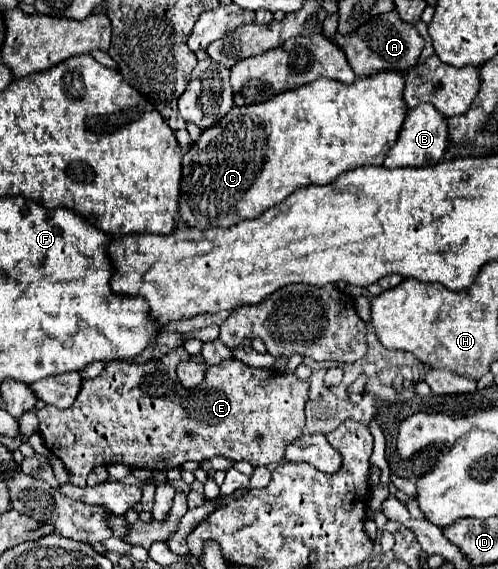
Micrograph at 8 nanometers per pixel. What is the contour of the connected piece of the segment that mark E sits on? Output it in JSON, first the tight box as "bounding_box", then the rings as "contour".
{"bounding_box":[35,347,309,487],"contour":[[[183,347],[143,365],[111,361],[107,363],[103,375],[83,381],[79,397],[69,409],[57,409],[51,405],[35,409],[45,447],[61,459],[69,473],[69,483],[83,487],[87,475],[97,465],[111,463],[121,463],[129,469],[167,471],[181,467],[185,461],[199,463],[215,455],[223,455],[231,461],[243,459],[253,467],[283,461],[287,443],[303,433],[309,381],[299,381],[295,375],[281,375],[275,369],[255,369],[243,361],[229,359],[221,365],[207,367],[203,383],[187,389],[177,377],[177,365],[183,361],[203,363],[201,357],[189,355]]]}

